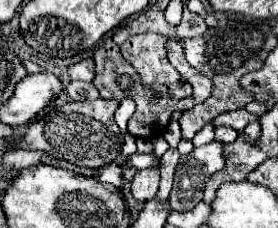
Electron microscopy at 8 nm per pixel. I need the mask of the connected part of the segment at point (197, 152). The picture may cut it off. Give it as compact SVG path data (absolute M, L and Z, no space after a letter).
M212 140L200 148L194 148L190 154L180 156L178 170L174 174L174 188L170 194L172 210L186 212L203 199L203 188L212 174L224 170L224 150L222 142Z

